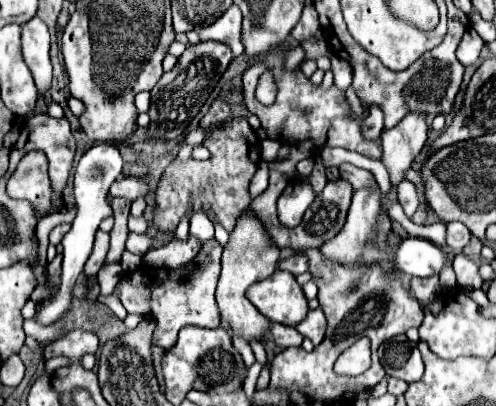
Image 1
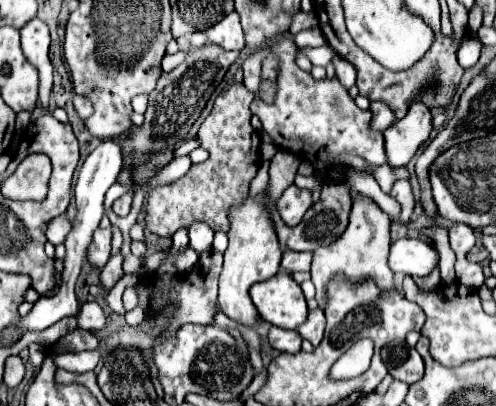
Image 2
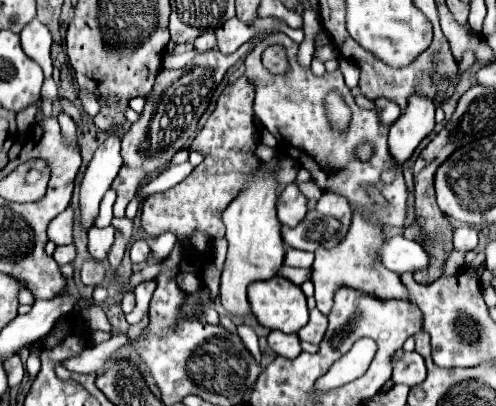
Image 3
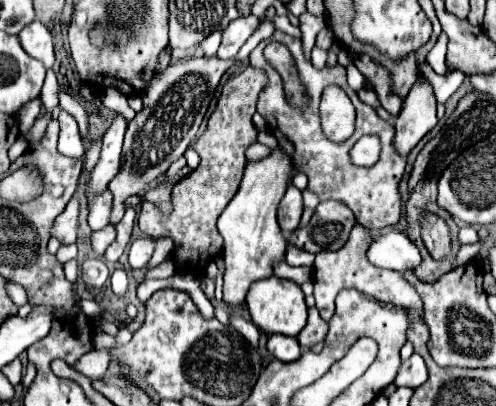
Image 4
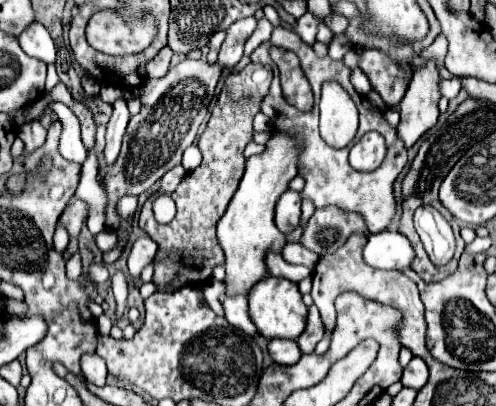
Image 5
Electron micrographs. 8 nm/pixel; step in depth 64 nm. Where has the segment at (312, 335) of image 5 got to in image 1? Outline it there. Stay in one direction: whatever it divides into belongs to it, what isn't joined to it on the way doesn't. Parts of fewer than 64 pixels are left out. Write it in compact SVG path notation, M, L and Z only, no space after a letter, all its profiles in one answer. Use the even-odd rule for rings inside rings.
M322 308L310 310L308 316L296 326L296 330L298 330L304 338L312 340L314 346L318 346L318 344L322 342L322 338L324 338L324 332L326 332L326 316L324 316Z

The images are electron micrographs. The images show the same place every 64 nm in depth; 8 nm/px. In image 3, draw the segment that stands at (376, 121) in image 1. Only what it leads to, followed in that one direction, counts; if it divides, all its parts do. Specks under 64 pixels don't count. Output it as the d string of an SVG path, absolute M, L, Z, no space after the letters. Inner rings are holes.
M378 98L374 104L380 108L378 114L380 114L380 122L384 122L384 124L392 124L400 116L398 104L392 104L392 100L388 100L388 98Z

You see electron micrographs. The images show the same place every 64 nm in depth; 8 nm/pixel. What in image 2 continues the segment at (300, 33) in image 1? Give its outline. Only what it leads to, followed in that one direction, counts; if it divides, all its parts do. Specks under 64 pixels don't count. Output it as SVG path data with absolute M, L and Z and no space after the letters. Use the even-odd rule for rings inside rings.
M300 10L298 14L292 16L289 32L295 35L301 30L308 30L308 28L314 28L314 26L316 26L314 16L312 16L312 14L304 14L304 12Z

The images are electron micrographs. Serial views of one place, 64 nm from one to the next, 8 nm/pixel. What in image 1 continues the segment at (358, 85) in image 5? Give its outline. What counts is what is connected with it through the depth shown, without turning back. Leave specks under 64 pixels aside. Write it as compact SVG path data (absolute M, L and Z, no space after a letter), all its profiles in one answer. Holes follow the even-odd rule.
M332 56L332 72L334 72L334 84L340 90L346 90L352 84L352 66L346 60Z

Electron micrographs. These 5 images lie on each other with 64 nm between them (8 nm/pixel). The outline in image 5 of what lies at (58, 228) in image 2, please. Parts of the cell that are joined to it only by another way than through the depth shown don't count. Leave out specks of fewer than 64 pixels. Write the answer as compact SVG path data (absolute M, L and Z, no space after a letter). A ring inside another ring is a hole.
M74 200L66 208L66 212L62 216L62 224L66 226L70 236L76 236L82 228L82 222L86 222L86 202Z

